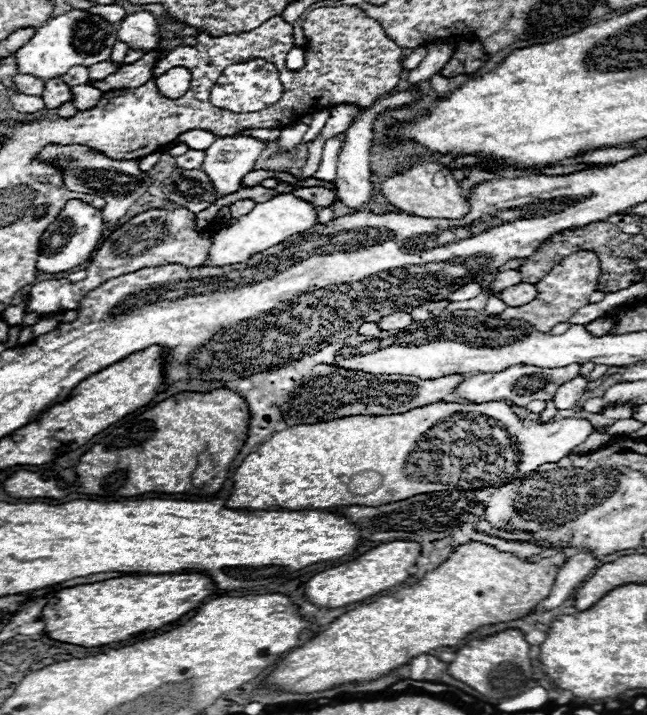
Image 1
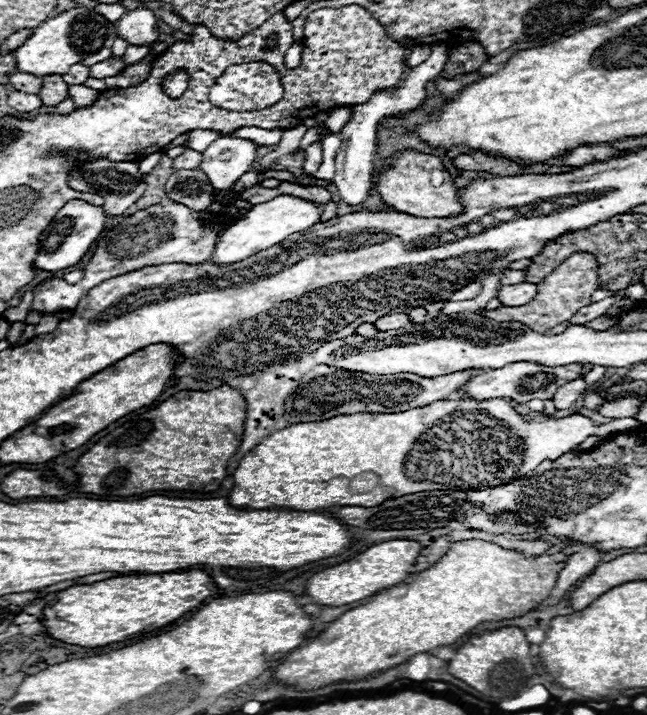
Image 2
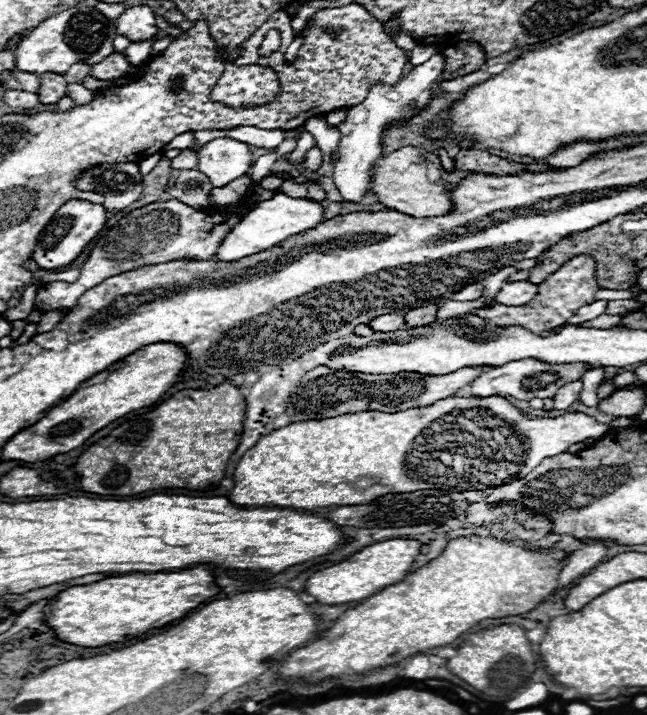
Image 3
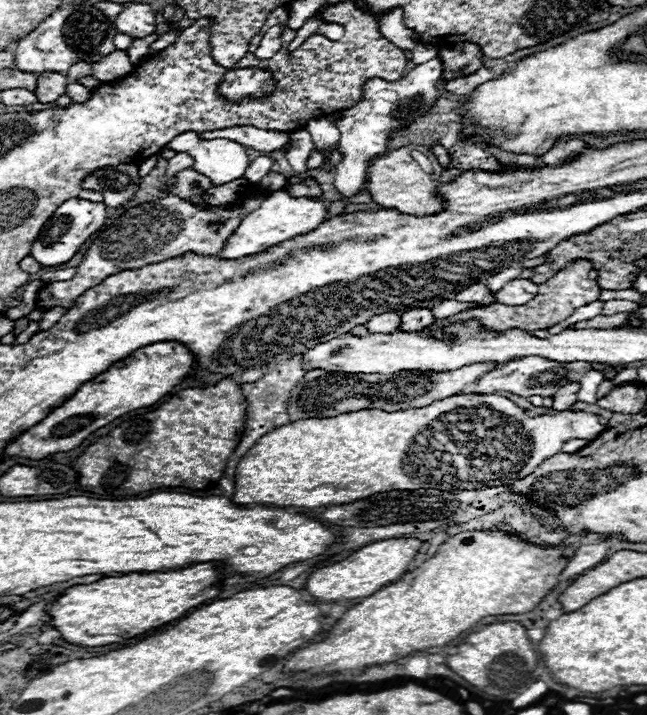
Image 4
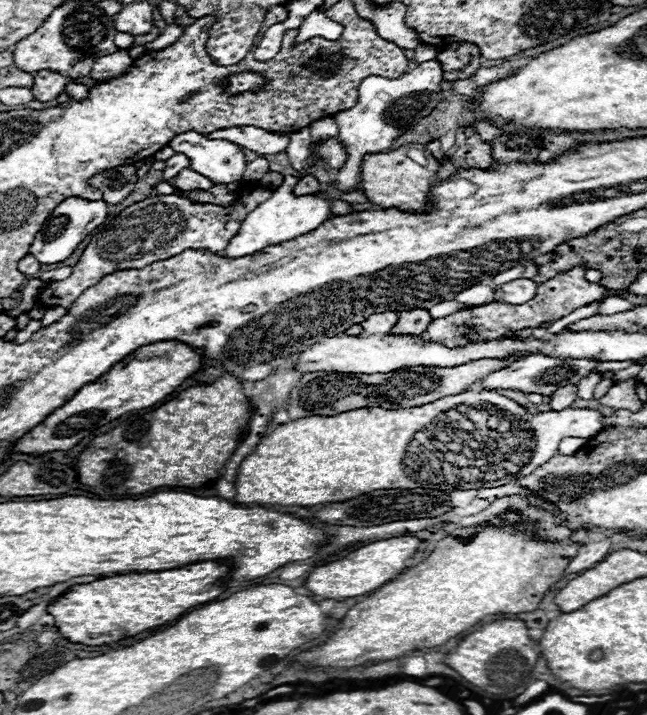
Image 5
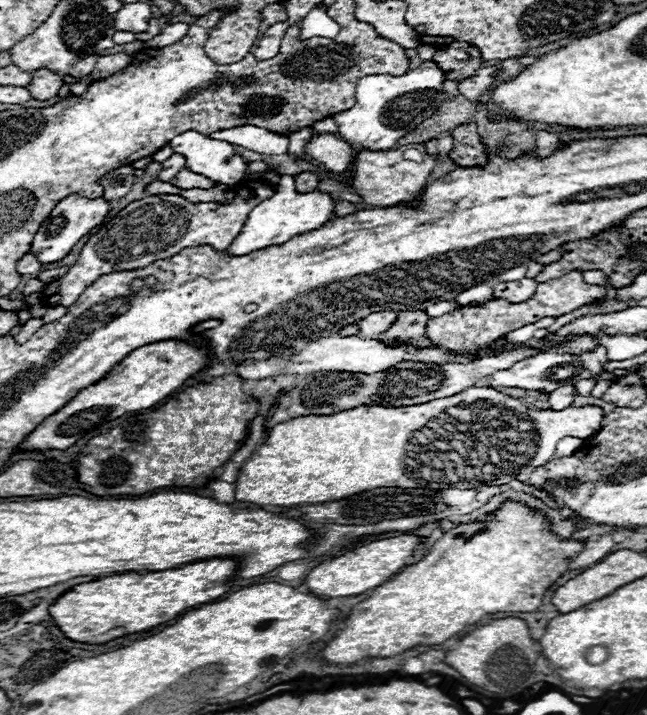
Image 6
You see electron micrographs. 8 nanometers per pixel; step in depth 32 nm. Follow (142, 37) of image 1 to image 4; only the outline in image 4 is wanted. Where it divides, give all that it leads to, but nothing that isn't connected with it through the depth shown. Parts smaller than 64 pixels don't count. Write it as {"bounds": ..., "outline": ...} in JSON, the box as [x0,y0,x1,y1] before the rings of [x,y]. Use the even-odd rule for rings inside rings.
{"bounds":[114,4,156,38],"outline":[[[130,4],[126,6],[120,16],[116,16],[114,26],[118,32],[128,34],[132,38],[142,38],[148,36],[156,30],[156,20],[152,6],[148,4]]]}

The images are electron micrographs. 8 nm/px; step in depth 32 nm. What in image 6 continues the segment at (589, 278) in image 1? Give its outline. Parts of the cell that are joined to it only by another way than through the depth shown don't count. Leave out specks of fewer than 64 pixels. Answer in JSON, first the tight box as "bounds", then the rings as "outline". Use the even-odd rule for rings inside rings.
{"bounds":[426,270,606,350],"outline":[[[574,270],[562,278],[556,278],[550,282],[540,282],[536,288],[536,294],[532,298],[528,298],[526,302],[512,304],[512,302],[504,302],[502,298],[492,298],[492,300],[478,304],[478,306],[462,306],[450,314],[430,318],[426,324],[426,336],[434,344],[440,344],[448,350],[468,350],[472,346],[482,346],[482,344],[494,342],[494,340],[506,336],[508,332],[518,330],[524,324],[532,324],[540,318],[562,316],[562,314],[568,314],[580,306],[594,304],[594,302],[602,300],[604,296],[606,296],[604,288],[586,284],[582,280],[582,272]]]}

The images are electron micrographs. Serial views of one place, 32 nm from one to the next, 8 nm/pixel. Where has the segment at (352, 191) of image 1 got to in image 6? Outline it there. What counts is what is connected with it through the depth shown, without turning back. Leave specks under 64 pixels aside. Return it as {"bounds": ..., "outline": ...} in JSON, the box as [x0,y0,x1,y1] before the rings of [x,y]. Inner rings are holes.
{"bounds":[334,60,448,150],"outline":[[[432,60],[402,76],[372,74],[362,78],[356,90],[356,104],[350,110],[334,114],[338,134],[356,146],[360,144],[362,148],[390,150],[400,138],[420,126],[438,110],[442,102],[448,100],[444,80],[444,72]]]}

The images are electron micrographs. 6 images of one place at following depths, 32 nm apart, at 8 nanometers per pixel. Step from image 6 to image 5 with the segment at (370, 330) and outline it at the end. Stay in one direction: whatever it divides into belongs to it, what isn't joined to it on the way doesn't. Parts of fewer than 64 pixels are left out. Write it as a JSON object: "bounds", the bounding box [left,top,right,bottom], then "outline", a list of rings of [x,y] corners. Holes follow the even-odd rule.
{"bounds":[360,312,398,336],"outline":[[[380,312],[380,314],[372,314],[368,320],[360,322],[362,326],[362,336],[368,334],[386,334],[392,330],[392,326],[398,322],[398,314],[396,312]]]}

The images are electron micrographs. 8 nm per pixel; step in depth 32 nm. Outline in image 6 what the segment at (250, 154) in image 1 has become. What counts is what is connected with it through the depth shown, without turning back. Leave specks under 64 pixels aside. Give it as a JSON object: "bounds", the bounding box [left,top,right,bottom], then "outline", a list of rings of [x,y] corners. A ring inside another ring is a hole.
{"bounds":[170,132,246,184],"outline":[[[184,132],[184,134],[176,136],[170,142],[170,148],[176,154],[182,154],[186,158],[186,168],[188,170],[192,170],[196,174],[204,174],[204,176],[208,176],[210,180],[214,180],[218,184],[234,184],[234,182],[240,182],[244,178],[246,164],[242,160],[242,156],[234,152],[230,142],[214,140],[214,138],[198,134],[198,132]]]}

